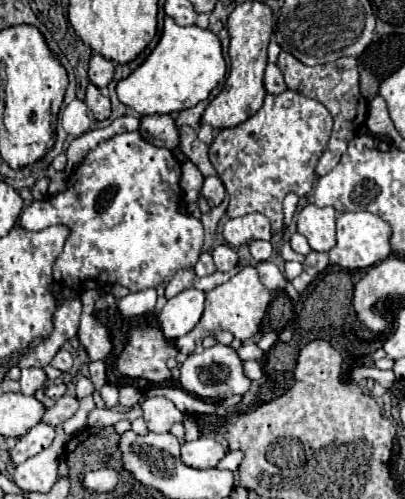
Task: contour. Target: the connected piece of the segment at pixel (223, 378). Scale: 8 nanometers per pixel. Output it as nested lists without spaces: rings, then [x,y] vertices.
[[[214,345],[202,353],[188,355],[188,359],[180,365],[180,383],[188,393],[214,401],[222,401],[224,397],[232,395],[244,395],[250,389],[250,379],[244,377],[242,371],[242,359],[228,345]]]

